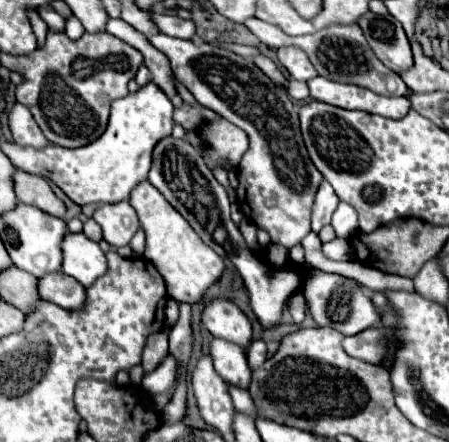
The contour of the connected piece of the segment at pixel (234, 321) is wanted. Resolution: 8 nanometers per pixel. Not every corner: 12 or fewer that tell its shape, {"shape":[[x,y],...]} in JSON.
{"shape":[[212,298],[202,326],[246,348],[252,324],[230,300]]}

